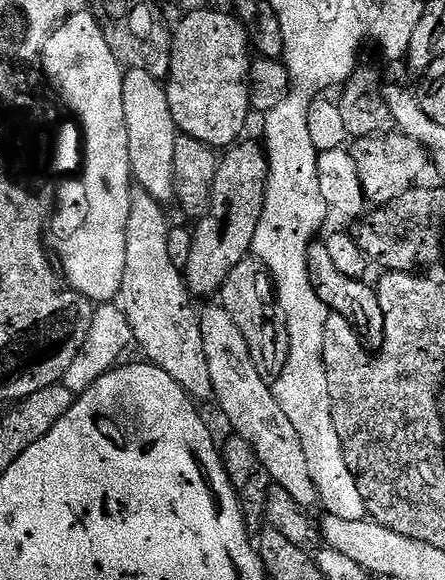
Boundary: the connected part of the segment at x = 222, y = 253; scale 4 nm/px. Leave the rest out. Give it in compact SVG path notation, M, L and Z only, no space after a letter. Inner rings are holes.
M240 140L219 158L211 197L202 211L203 219L193 226L193 252L185 267L185 281L192 295L222 291L227 273L252 253L253 236L263 211L263 192L267 187L267 151L258 141Z

